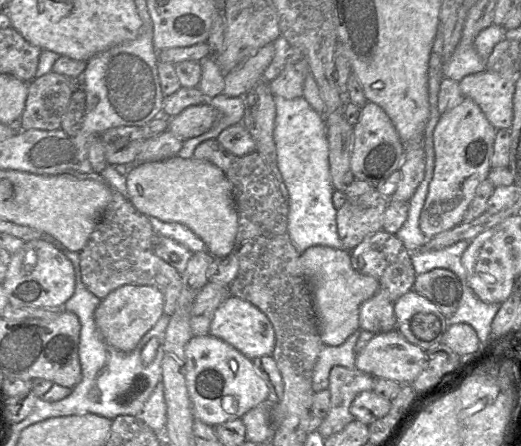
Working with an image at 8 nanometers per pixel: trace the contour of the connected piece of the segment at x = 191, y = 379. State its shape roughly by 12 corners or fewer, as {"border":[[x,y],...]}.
{"border":[[210,334],[185,347],[195,419],[211,426],[266,403],[250,358]]}

